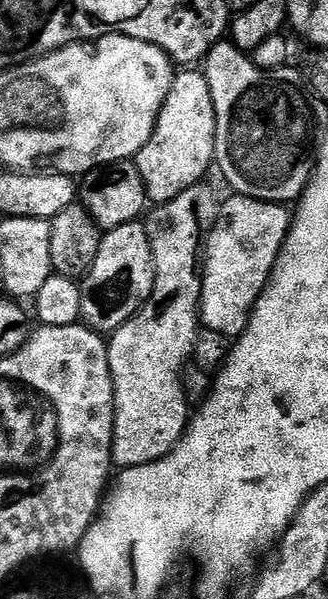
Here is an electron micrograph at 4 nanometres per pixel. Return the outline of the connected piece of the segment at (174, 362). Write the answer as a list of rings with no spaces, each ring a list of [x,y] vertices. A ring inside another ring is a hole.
[[[201,183],[192,189],[182,191],[182,195],[178,195],[178,199],[170,199],[165,205],[155,206],[147,214],[146,228],[148,230],[148,238],[150,239],[150,247],[154,255],[154,263],[156,264],[156,278],[154,279],[154,291],[150,295],[148,302],[143,305],[126,323],[122,323],[122,327],[118,327],[116,332],[107,338],[108,346],[108,362],[110,363],[110,375],[112,376],[112,386],[114,387],[114,399],[116,400],[116,414],[114,415],[114,435],[112,436],[112,464],[117,470],[129,469],[130,467],[142,467],[154,463],[158,459],[162,459],[166,454],[180,442],[180,436],[183,435],[188,427],[190,420],[190,402],[184,395],[184,388],[181,385],[182,366],[191,358],[194,339],[196,338],[196,330],[200,321],[200,279],[202,276],[202,242],[206,235],[212,230],[212,224],[216,222],[216,214],[218,212],[218,197],[207,189],[207,184]]]

